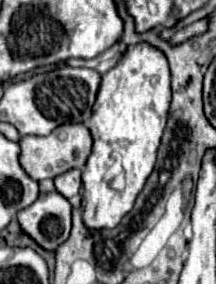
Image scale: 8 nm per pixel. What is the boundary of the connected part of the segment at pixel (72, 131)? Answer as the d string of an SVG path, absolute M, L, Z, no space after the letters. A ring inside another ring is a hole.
M62 124L48 136L22 136L20 138L20 164L34 180L56 178L70 168L82 168L92 152L92 134L84 124Z

